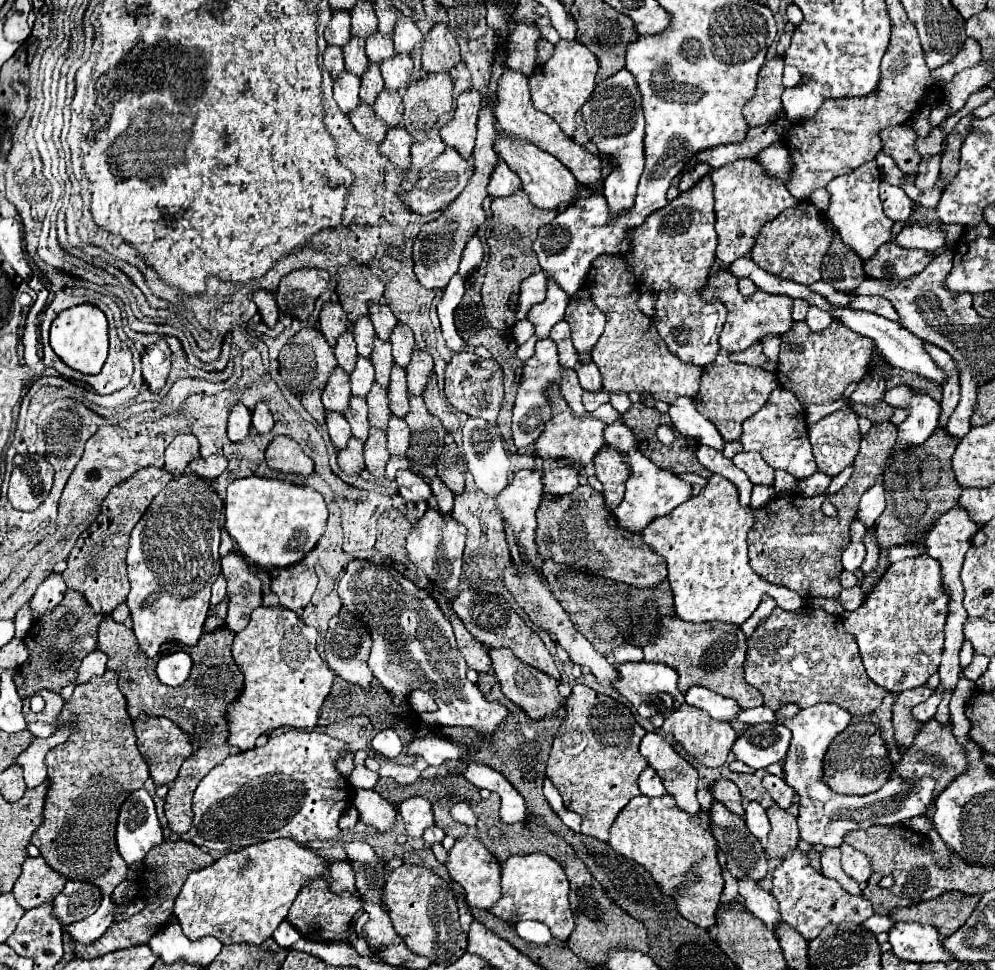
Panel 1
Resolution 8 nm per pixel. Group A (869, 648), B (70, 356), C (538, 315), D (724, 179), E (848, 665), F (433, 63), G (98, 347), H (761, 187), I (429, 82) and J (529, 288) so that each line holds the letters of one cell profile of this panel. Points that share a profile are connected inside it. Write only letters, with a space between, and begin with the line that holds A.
A
B G
C
D H
E
F
I
J

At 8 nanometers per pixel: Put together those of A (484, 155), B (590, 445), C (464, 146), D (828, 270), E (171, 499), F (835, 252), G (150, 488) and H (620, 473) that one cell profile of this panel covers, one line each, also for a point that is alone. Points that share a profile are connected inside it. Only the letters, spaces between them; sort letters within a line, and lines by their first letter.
A
B
C
D F
E
G
H

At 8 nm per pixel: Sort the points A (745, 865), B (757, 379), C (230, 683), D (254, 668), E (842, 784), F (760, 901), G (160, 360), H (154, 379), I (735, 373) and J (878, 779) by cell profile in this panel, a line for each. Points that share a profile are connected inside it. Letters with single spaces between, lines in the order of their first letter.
A
B I
C
D
E J
F
G H

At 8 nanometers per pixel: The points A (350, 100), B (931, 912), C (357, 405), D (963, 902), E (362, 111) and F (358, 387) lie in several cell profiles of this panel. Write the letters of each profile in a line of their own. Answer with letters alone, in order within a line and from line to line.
A
B D
C
E
F

